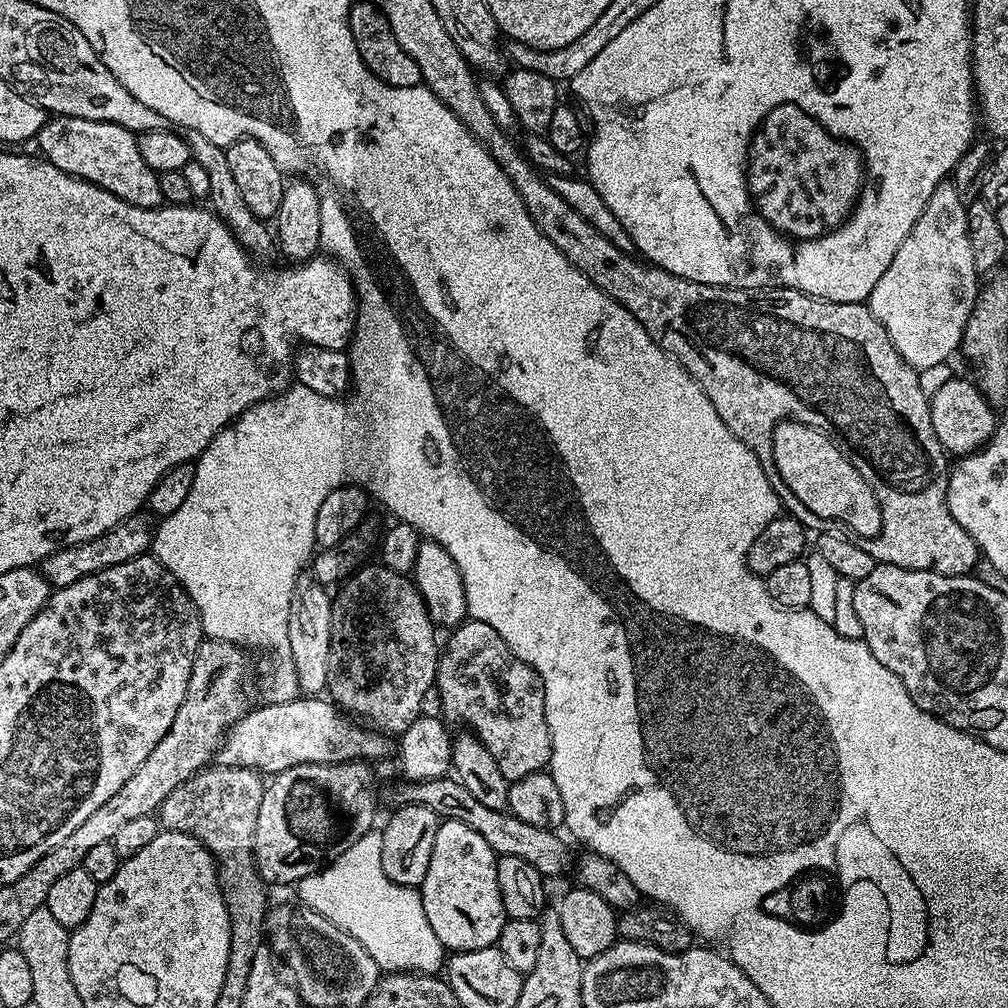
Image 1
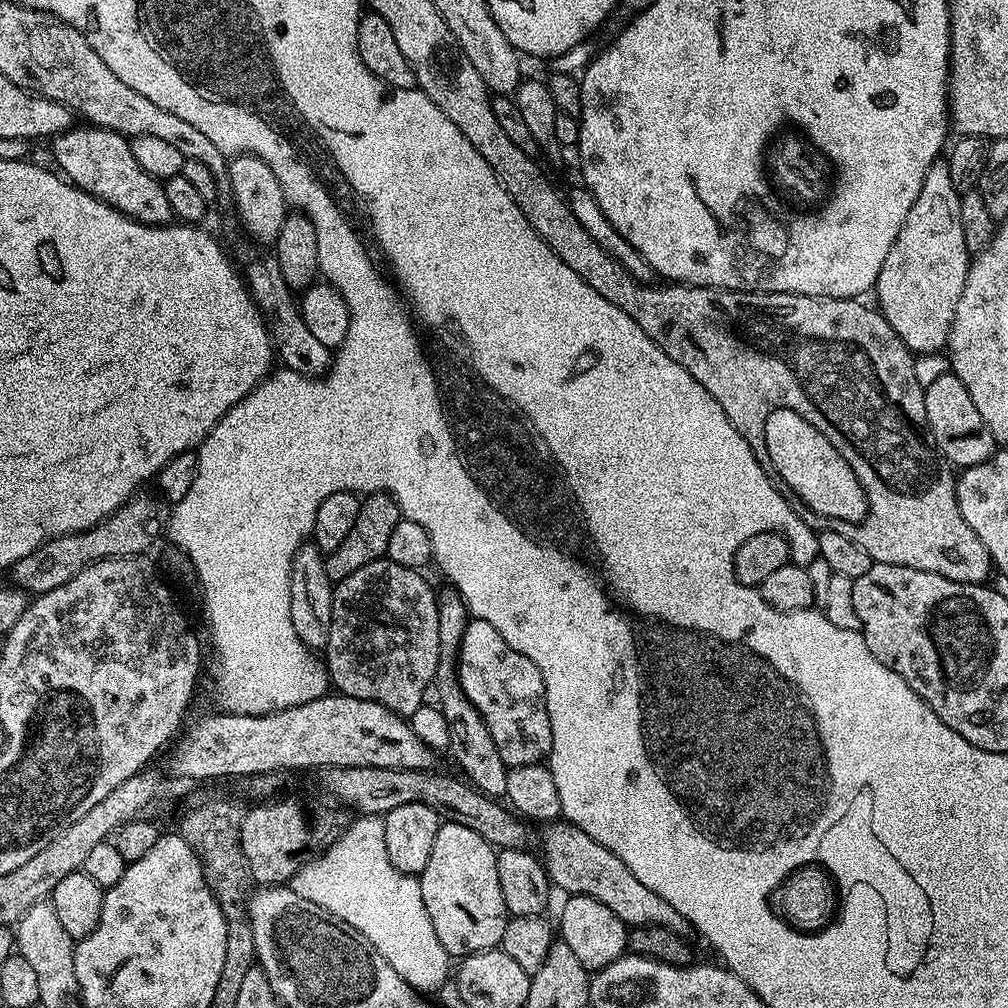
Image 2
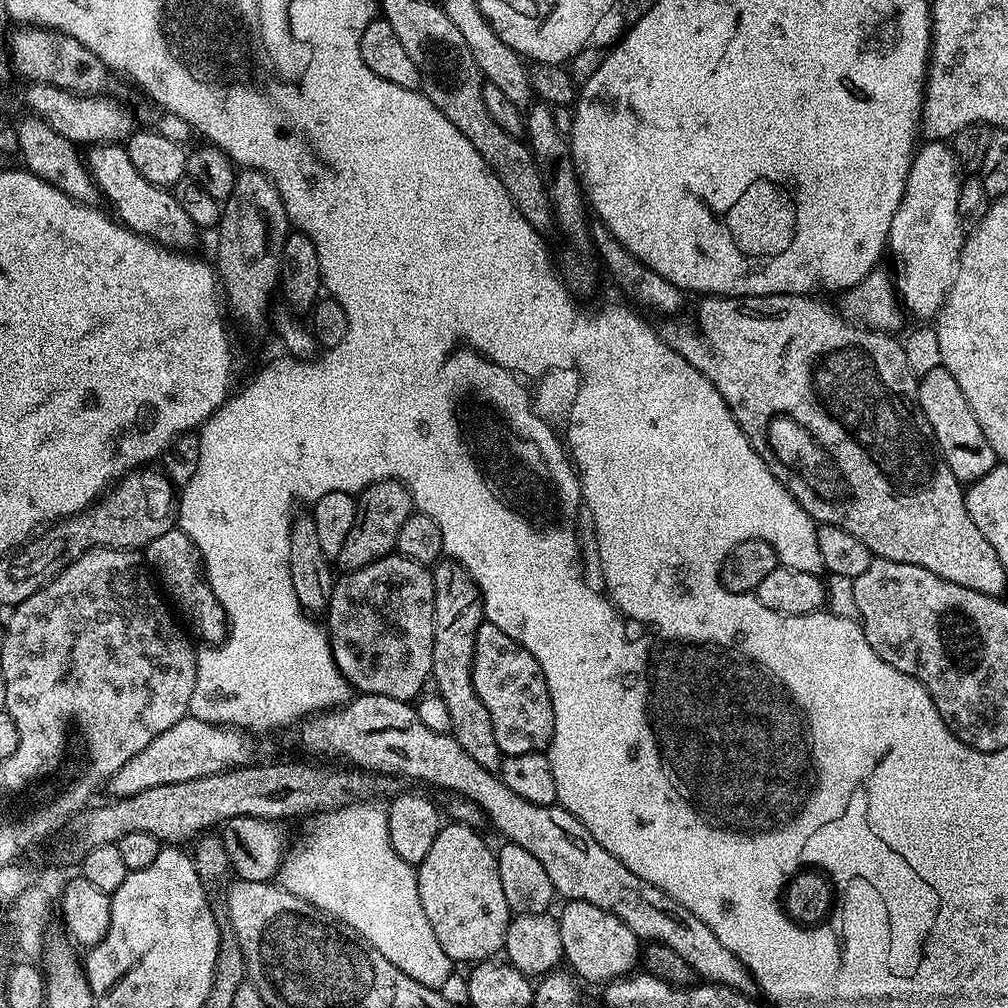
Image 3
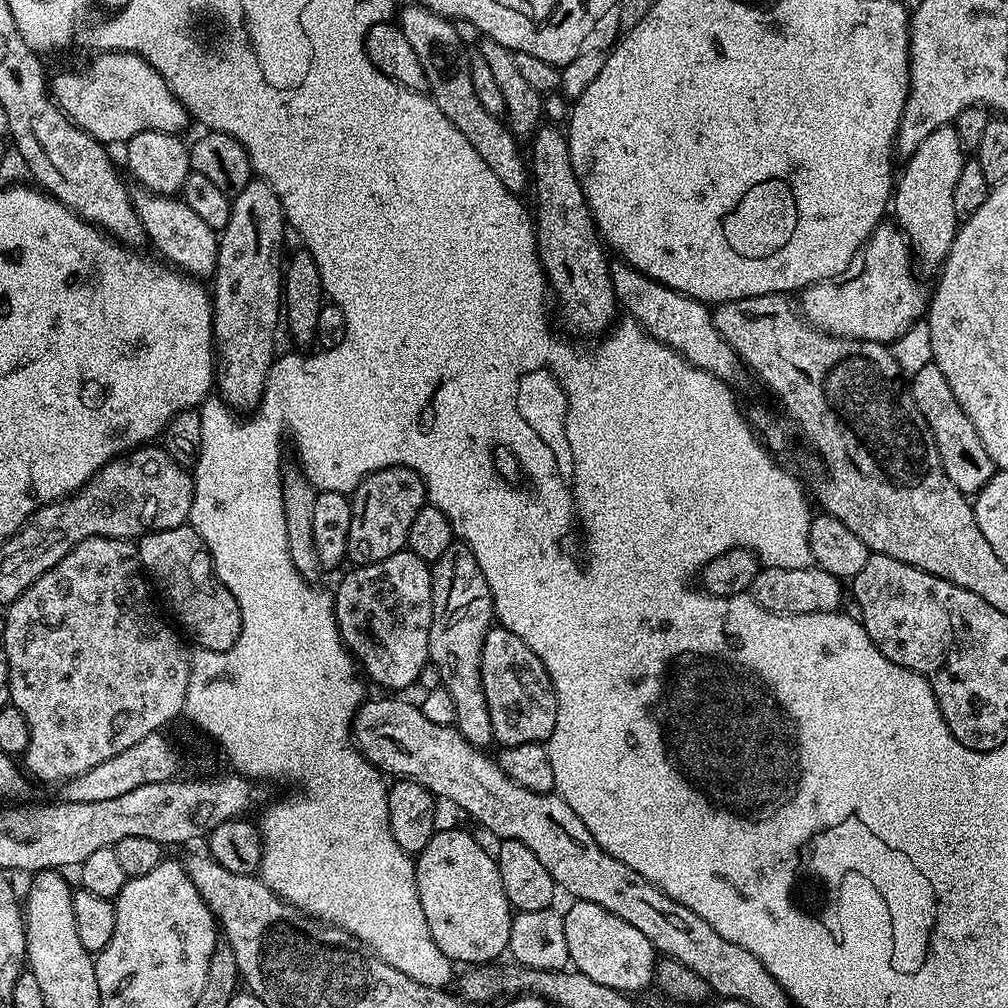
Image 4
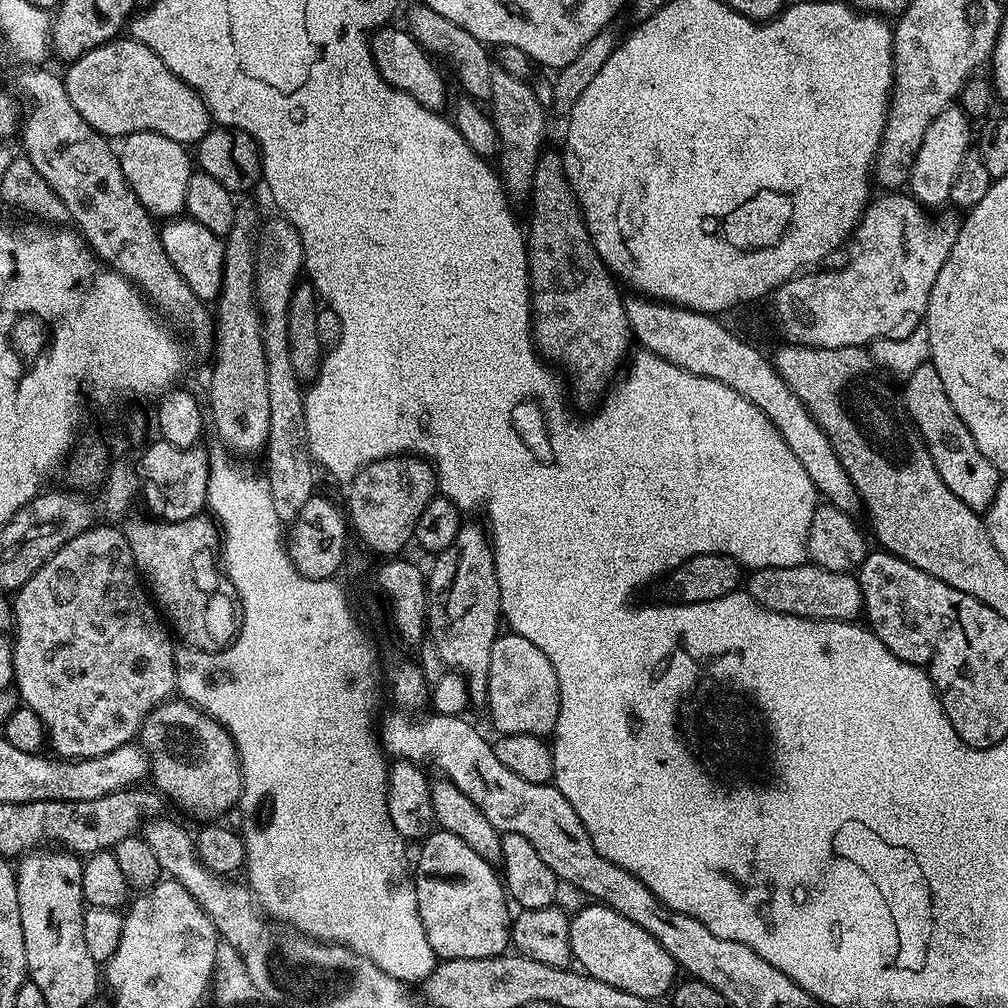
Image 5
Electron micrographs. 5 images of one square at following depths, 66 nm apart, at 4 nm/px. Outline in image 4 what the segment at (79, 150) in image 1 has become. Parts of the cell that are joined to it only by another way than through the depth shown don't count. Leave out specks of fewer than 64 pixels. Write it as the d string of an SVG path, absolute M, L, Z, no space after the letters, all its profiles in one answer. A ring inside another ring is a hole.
M147 190L133 191L131 198L134 210L142 222L147 243L152 243L165 256L161 257L169 265L192 278L211 277L218 262L218 233L206 226L206 222L202 222L202 218L198 218L198 214L194 214L190 206L186 206L183 198L177 198L175 195L161 196Z

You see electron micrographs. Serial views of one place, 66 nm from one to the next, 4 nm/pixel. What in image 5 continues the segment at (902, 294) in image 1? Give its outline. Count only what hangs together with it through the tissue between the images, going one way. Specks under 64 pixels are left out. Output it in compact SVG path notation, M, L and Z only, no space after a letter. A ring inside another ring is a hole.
M949 106L926 130L922 146L918 150L916 165L912 167L910 192L921 205L945 204L951 198L951 187L958 175L959 166L974 144L974 124L967 112L960 106ZM912 188L912 189L911 189Z

